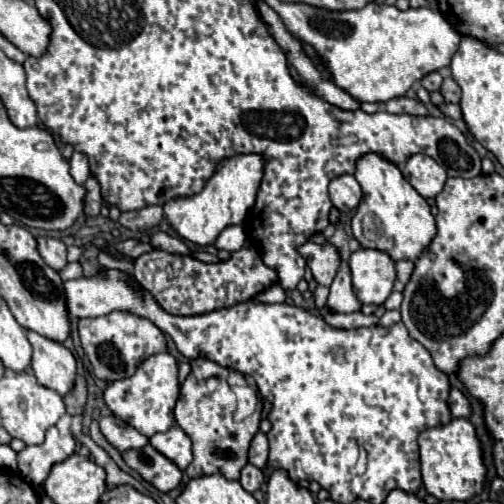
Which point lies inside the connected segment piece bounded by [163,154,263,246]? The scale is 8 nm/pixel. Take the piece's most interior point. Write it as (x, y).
(226, 199)

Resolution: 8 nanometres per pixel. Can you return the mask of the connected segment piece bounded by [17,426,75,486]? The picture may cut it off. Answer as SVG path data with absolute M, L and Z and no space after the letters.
M55 426L47 430L45 442L39 446L27 446L23 452L17 454L19 460L19 474L31 484L41 486L49 476L51 468L65 458L69 458L75 450L73 436L61 434Z

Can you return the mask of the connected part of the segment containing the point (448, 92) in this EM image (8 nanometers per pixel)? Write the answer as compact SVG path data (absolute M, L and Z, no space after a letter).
M447 76L443 80L441 94L443 94L445 102L451 102L451 104L459 104L459 100L461 100L461 88L459 88L459 84L451 76Z

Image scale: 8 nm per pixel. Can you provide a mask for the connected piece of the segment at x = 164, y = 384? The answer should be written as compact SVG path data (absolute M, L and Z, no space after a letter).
M169 352L155 354L147 358L131 378L117 380L109 384L105 390L105 402L111 412L139 430L143 436L153 436L157 432L167 432L173 420L173 408L179 396L179 380L177 380L177 362Z

